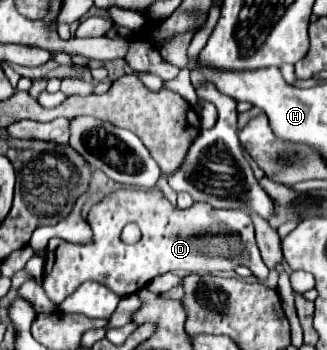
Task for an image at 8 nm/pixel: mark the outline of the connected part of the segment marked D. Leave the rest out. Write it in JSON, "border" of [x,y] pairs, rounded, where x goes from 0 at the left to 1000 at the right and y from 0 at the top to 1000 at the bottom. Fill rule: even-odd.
{"border":[[[364,543],[333,560],[321,560],[309,577],[297,577],[272,617],[266,634],[284,657],[284,691],[260,703],[235,703],[199,686],[150,686],[144,720],[138,720],[138,777],[131,777],[131,817],[138,834],[162,851],[162,863],[187,869],[235,817],[260,800],[303,800],[321,806],[339,829],[358,829],[358,840],[407,840],[443,823],[474,789],[529,777],[529,771],[560,771],[560,777],[670,777],[670,771],[719,771],[719,760],[755,760],[774,789],[792,794],[792,806],[817,800],[817,760],[798,743],[780,669],[774,669],[774,634],[761,617],[737,611],[731,600],[651,600],[645,589],[627,583],[590,583],[572,600],[529,594],[498,560],[480,554],[480,543]],[[413,634],[431,651],[431,686],[419,697],[382,697],[370,691],[370,657],[382,640]]]}

